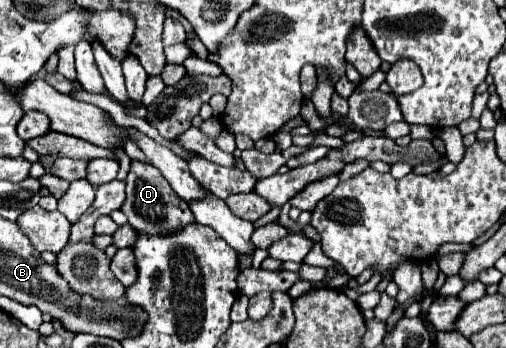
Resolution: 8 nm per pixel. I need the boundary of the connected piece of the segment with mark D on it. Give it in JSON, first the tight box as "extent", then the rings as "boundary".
{"extent":[120,159,194,233],"boundary":[[[136,159],[130,163],[130,173],[126,177],[126,201],[120,209],[124,211],[124,215],[128,217],[128,223],[134,229],[144,229],[146,233],[170,233],[194,221],[194,215],[186,205],[186,201],[182,201],[182,197],[174,193],[174,189],[158,173],[158,169]]]}

